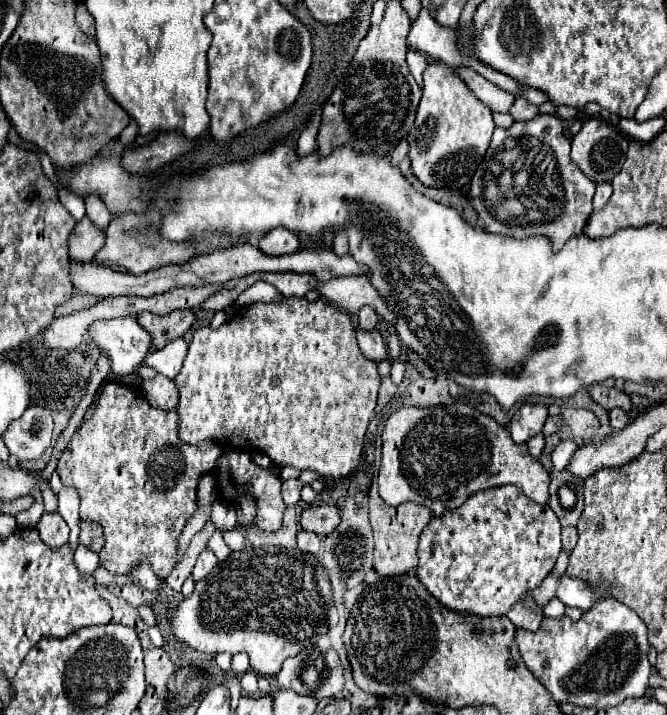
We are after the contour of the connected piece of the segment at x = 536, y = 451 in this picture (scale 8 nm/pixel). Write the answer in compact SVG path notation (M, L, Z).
M542 433L532 437L529 439L529 442L527 442L528 445L528 449L530 454L538 459L544 449L545 446L545 440L544 440L544 436L542 435Z

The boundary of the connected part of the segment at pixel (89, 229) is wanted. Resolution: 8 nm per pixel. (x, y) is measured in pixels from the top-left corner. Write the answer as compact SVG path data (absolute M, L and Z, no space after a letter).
M88 217L76 223L68 247L70 247L70 259L82 261L82 263L92 263L94 255L102 249L104 245L104 231L98 229Z

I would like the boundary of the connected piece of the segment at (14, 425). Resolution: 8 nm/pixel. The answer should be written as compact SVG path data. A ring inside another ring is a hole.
M30 405L18 421L12 421L6 429L4 443L12 457L38 459L52 441L52 409L42 405Z

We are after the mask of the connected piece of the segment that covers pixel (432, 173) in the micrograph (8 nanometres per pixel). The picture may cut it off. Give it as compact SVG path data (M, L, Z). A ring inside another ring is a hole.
M430 63L424 71L424 91L418 105L416 121L406 137L410 145L412 173L428 187L450 191L466 191L474 169L490 145L494 131L492 111L466 87L452 67L444 63Z

